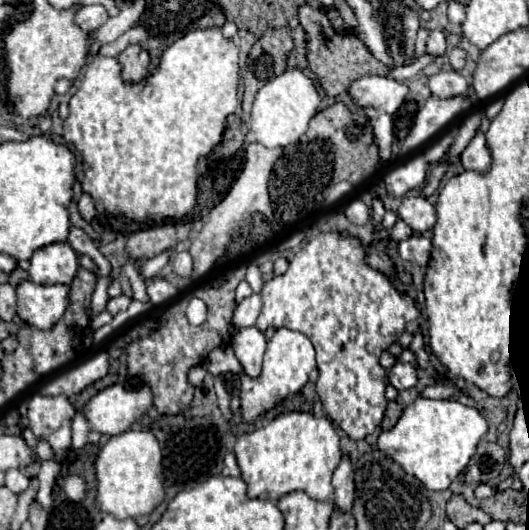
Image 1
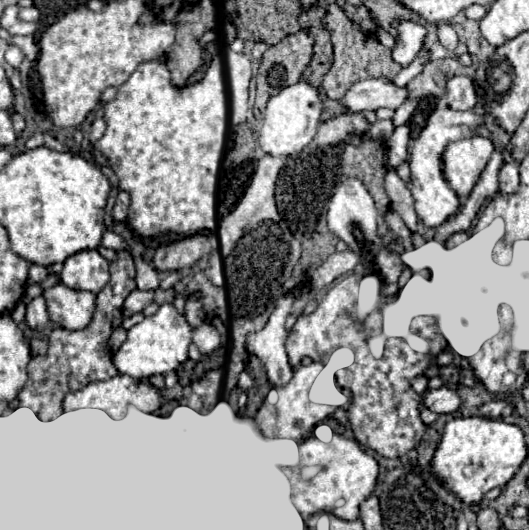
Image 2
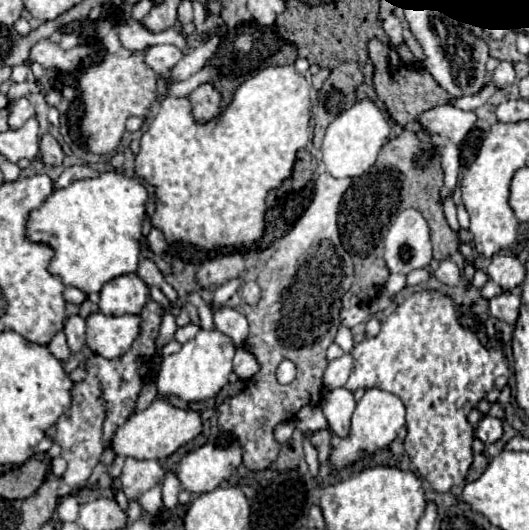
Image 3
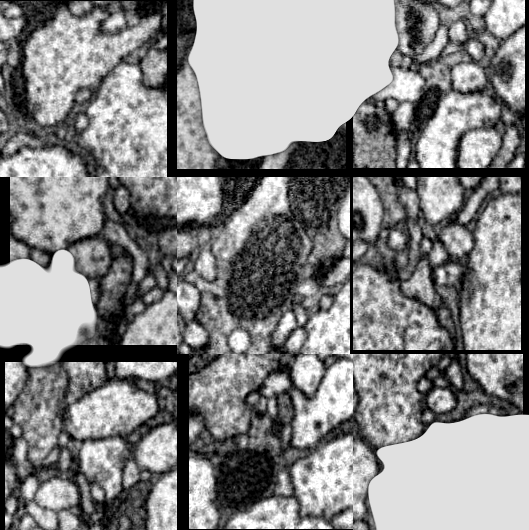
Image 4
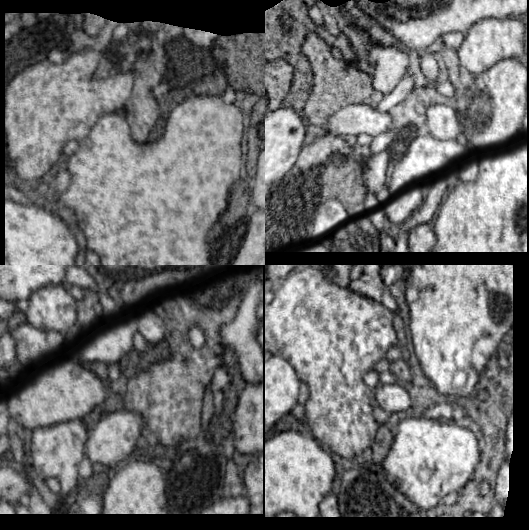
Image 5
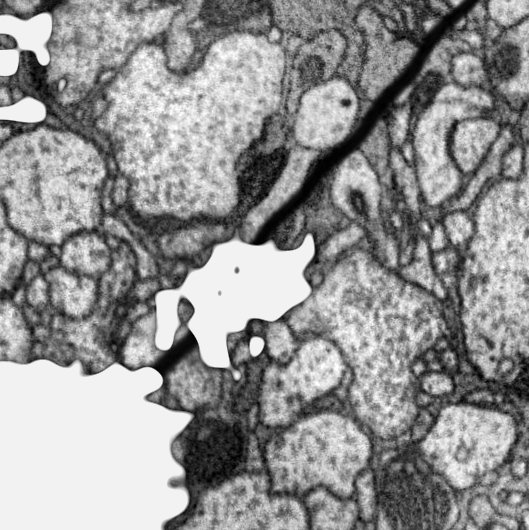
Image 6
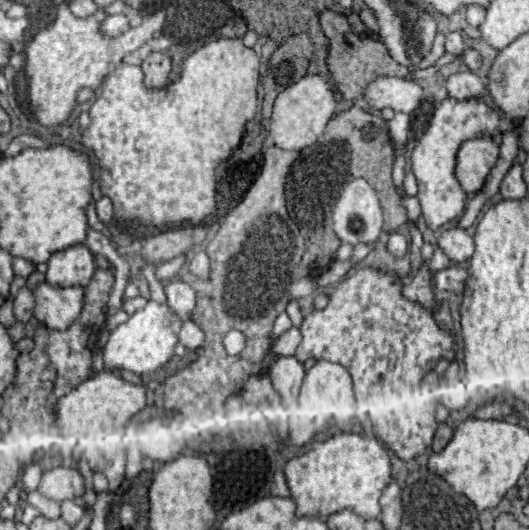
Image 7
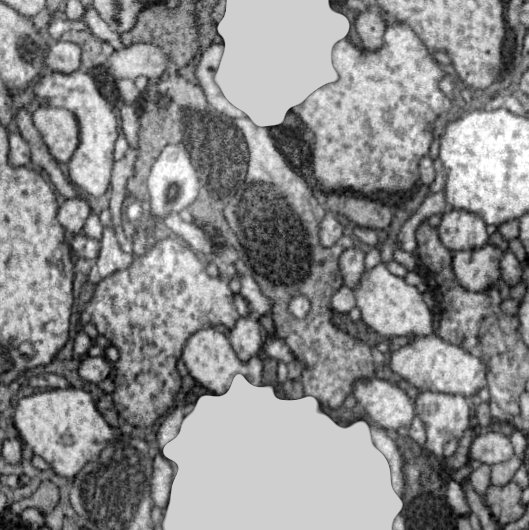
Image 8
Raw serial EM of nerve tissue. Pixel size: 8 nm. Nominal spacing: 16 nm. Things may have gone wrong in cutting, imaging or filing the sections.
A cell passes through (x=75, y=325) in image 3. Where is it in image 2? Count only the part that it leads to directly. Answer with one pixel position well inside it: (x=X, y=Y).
(x=38, y=316)

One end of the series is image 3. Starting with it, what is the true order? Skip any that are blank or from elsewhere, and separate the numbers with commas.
3, 1, 7, 4, 8, 6, 5, 2

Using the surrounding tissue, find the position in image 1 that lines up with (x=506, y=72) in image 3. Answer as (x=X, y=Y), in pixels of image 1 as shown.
(x=438, y=41)

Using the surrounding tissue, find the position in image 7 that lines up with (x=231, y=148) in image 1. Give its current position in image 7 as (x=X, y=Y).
(x=250, y=151)

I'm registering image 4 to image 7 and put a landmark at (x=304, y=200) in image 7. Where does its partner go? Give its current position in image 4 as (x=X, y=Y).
(x=309, y=199)

